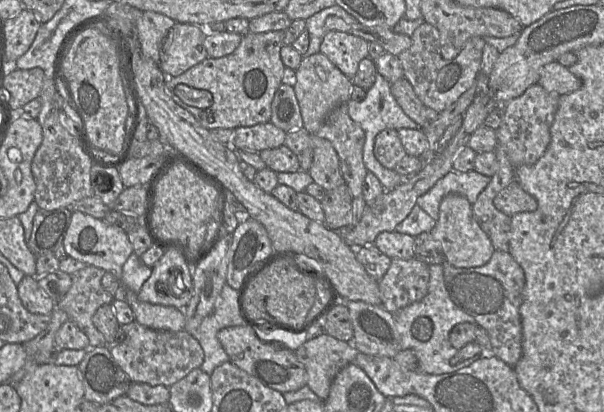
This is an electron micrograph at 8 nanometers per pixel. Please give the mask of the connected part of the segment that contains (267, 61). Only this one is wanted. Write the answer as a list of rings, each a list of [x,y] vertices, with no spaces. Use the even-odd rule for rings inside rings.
[[[280,30],[265,33],[247,32],[231,54],[220,58],[206,58],[176,77],[165,75],[166,91],[177,105],[191,113],[197,122],[208,130],[236,129],[266,123],[270,121],[273,97],[282,84],[285,70],[280,56],[284,36],[285,32]]]

